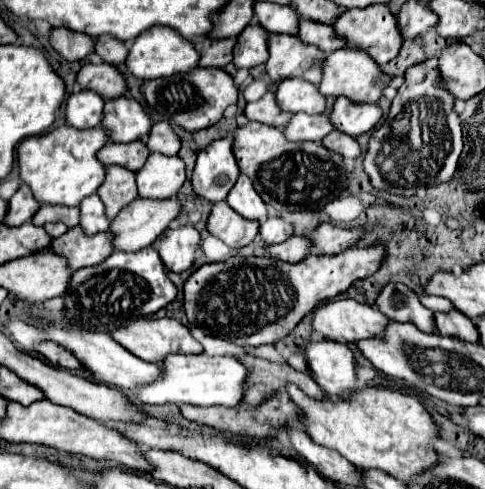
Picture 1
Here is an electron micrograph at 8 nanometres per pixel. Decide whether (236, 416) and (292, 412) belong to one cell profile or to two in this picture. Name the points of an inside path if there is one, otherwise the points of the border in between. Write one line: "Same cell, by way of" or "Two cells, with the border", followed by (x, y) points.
Same cell, by way of (264, 412)

